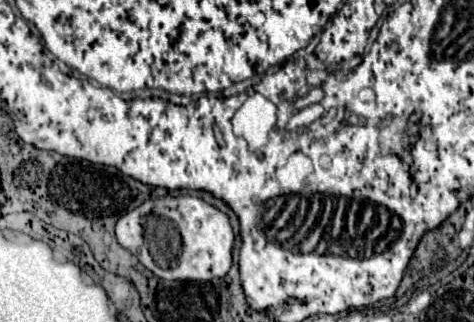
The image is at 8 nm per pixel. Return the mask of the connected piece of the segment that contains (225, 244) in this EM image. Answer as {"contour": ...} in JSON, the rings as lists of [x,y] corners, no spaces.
{"contour":[[[164,196],[158,202],[154,198],[146,200],[116,222],[116,238],[144,268],[164,280],[208,282],[226,276],[232,266],[234,234],[226,214],[196,196]]]}

